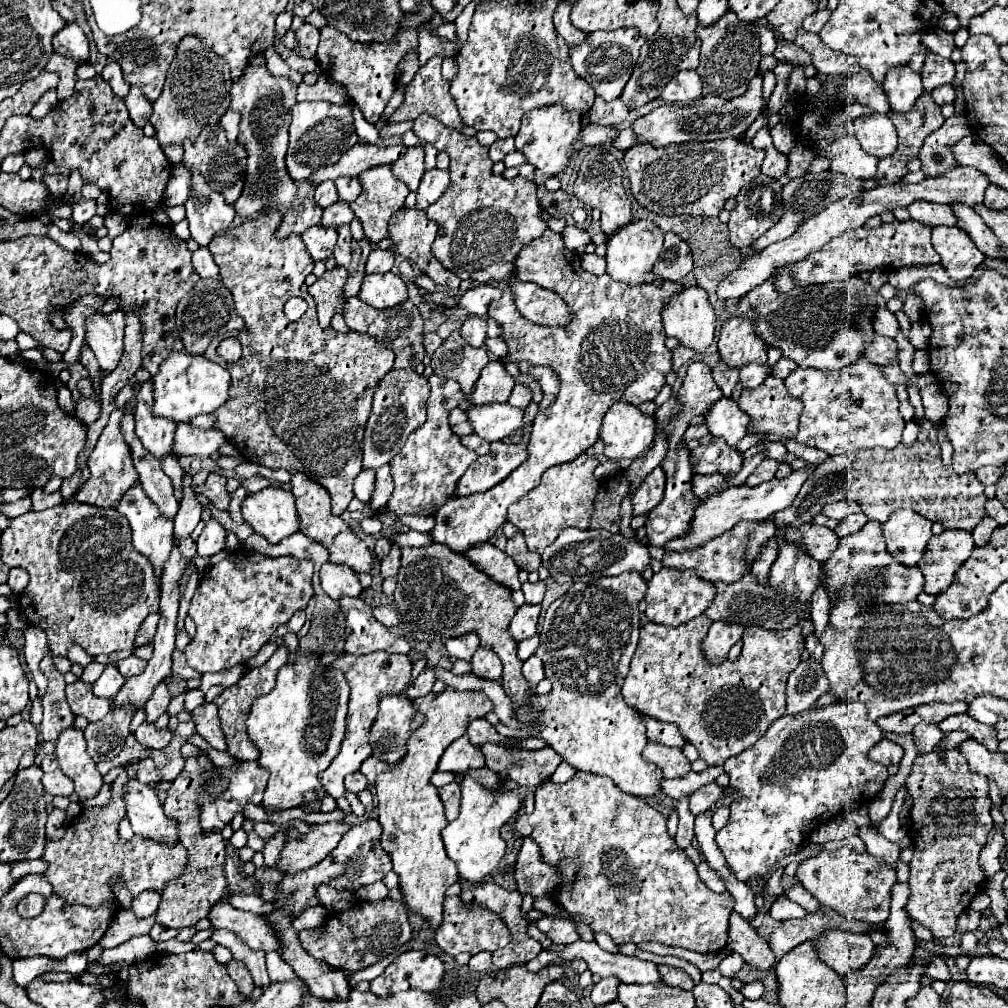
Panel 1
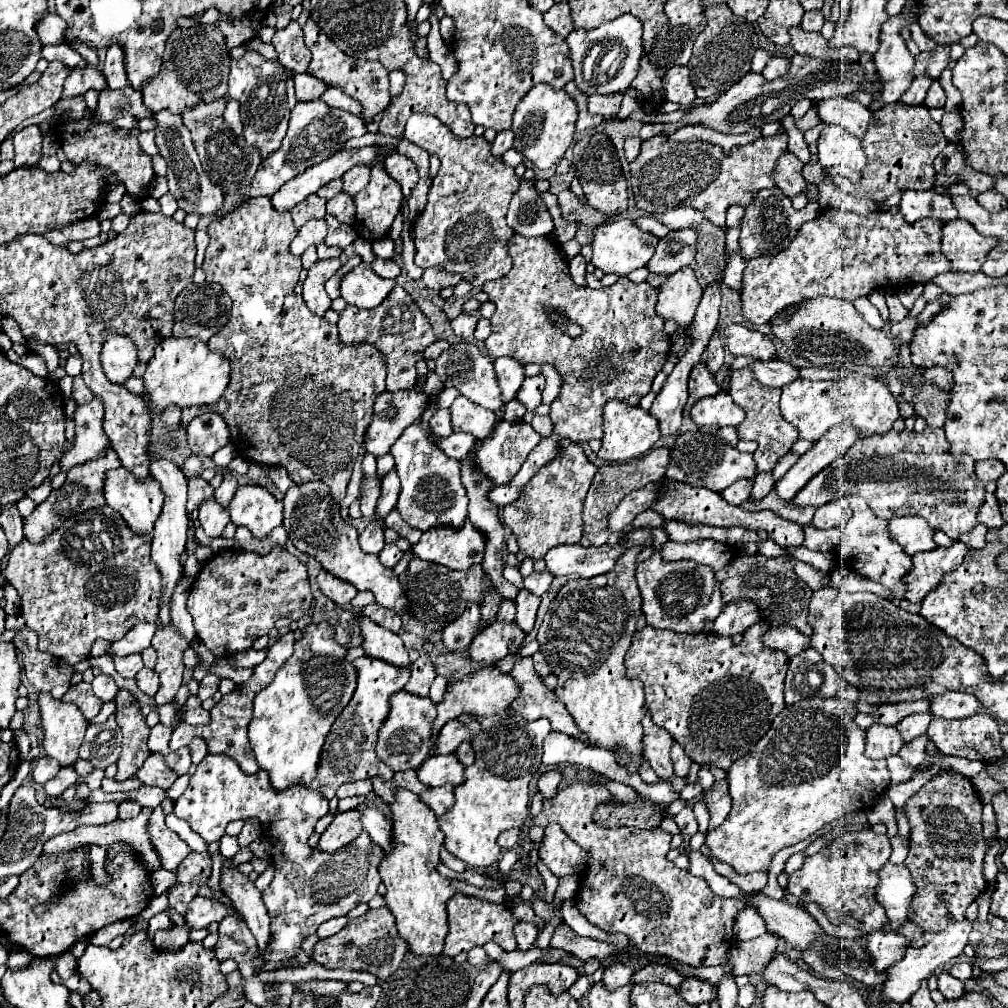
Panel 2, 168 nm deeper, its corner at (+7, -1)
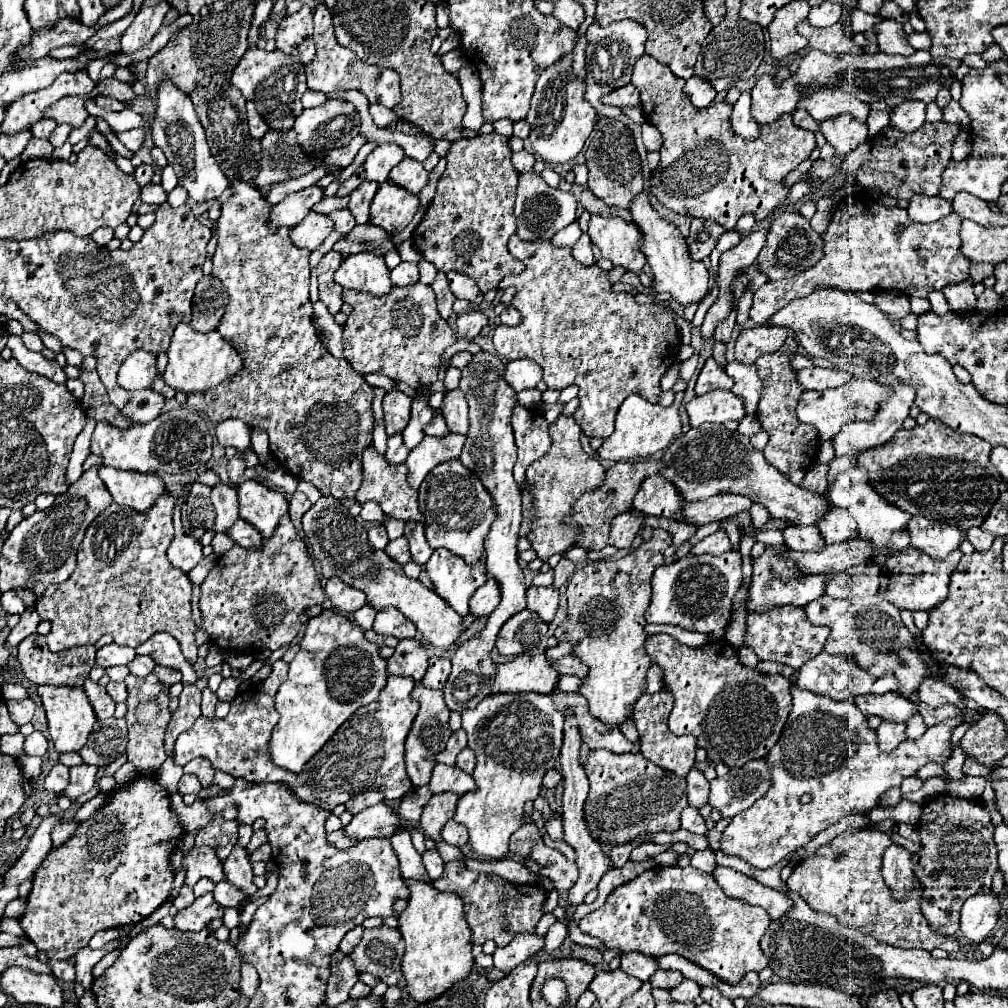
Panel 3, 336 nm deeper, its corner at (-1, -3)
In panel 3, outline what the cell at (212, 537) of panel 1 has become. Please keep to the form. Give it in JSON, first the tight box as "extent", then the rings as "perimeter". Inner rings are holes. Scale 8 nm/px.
{"extent":[212,484,238,532],"perimeter":[[[216,484],[212,486],[212,504],[216,510],[216,524],[214,532],[226,532],[238,518],[238,494],[236,488],[230,484]]]}

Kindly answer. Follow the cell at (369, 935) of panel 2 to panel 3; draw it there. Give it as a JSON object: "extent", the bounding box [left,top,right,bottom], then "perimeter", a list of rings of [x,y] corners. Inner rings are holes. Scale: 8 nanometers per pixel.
{"extent":[350,926,404,986],"perimeter":[[[388,926],[364,930],[360,944],[350,954],[358,972],[370,972],[388,986],[398,984],[398,980],[402,978],[402,956],[404,940],[398,930]]]}

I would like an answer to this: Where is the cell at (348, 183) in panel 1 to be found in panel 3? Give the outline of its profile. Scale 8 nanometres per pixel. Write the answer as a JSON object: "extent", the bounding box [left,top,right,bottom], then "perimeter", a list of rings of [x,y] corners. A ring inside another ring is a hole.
{"extent":[364,144,406,182],"perimeter":[[[380,144],[364,162],[366,178],[372,182],[386,182],[390,170],[406,158],[404,150],[398,144]]]}

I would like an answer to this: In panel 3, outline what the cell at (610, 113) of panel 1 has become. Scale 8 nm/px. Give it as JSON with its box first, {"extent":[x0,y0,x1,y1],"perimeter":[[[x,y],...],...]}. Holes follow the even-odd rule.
{"extent":[600,84,640,106],"perimeter":[[[626,84],[626,86],[602,96],[600,100],[602,100],[602,104],[608,104],[608,106],[638,106],[640,92],[632,84]]]}

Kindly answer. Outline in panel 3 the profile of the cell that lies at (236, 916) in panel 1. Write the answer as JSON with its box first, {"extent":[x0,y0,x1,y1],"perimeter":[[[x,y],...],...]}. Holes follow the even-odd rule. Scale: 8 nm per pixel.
{"extent":[174,892,224,932],"perimeter":[[[206,892],[198,896],[188,908],[178,910],[178,914],[174,916],[174,926],[178,930],[198,932],[204,926],[208,926],[212,920],[222,918],[224,910],[224,907],[212,898],[212,892]]]}

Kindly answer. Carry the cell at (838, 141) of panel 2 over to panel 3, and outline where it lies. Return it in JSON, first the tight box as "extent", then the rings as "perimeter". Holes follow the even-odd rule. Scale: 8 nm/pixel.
{"extent":[820,116,868,156],"perimeter":[[[834,116],[830,120],[820,122],[820,130],[828,144],[834,146],[838,156],[850,154],[854,148],[868,140],[866,124],[854,120],[854,116]]]}

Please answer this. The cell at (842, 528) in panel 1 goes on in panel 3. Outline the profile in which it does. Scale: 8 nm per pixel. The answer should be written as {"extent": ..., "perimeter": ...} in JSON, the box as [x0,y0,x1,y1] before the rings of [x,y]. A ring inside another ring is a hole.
{"extent":[784,526,824,550],"perimeter":[[[790,526],[784,530],[784,542],[790,550],[820,550],[824,546],[818,526]]]}

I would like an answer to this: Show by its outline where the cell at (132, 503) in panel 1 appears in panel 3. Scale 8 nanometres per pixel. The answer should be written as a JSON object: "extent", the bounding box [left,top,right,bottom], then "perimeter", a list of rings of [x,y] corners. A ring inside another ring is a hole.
{"extent":[98,466,164,512],"perimeter":[[[100,466],[98,476],[104,480],[116,504],[130,506],[138,512],[146,512],[164,494],[164,482],[158,474],[122,472],[118,468]]]}

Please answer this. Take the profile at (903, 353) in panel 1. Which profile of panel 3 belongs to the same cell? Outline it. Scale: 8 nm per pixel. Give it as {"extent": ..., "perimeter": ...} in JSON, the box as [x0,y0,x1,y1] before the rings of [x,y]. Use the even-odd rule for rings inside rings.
{"extent":[944,278,976,314],"perimeter":[[[968,278],[960,284],[954,284],[954,286],[946,286],[944,296],[948,298],[952,312],[956,312],[956,314],[968,314],[968,312],[976,310],[976,296],[974,296],[972,278]]]}

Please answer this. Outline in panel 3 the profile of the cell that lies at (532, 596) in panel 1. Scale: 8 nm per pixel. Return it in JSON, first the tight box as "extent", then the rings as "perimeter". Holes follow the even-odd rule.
{"extent":[554,558,578,590],"perimeter":[[[562,558],[562,560],[558,562],[558,566],[554,568],[554,572],[556,572],[556,576],[554,576],[554,588],[558,590],[558,588],[574,574],[574,570],[578,570],[578,566],[576,566],[576,564],[570,564],[570,560]]]}

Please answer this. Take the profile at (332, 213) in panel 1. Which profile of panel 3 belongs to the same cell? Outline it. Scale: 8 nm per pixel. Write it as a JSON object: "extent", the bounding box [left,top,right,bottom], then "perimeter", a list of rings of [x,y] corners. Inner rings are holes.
{"extent":[348,180,378,224],"perimeter":[[[362,180],[362,184],[350,194],[350,206],[348,210],[352,212],[352,216],[356,218],[358,224],[366,224],[370,218],[370,204],[374,194],[378,192],[378,184],[370,182],[370,180]]]}

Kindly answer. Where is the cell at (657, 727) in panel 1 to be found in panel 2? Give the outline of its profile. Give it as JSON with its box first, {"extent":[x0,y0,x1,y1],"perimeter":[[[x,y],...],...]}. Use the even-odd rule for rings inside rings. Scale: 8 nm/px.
{"extent":[670,742,692,778],"perimeter":[[[674,742],[674,746],[670,746],[670,754],[672,754],[672,762],[674,762],[674,774],[686,778],[692,760],[690,760],[688,754],[682,750],[682,746],[678,746],[678,742]]]}

